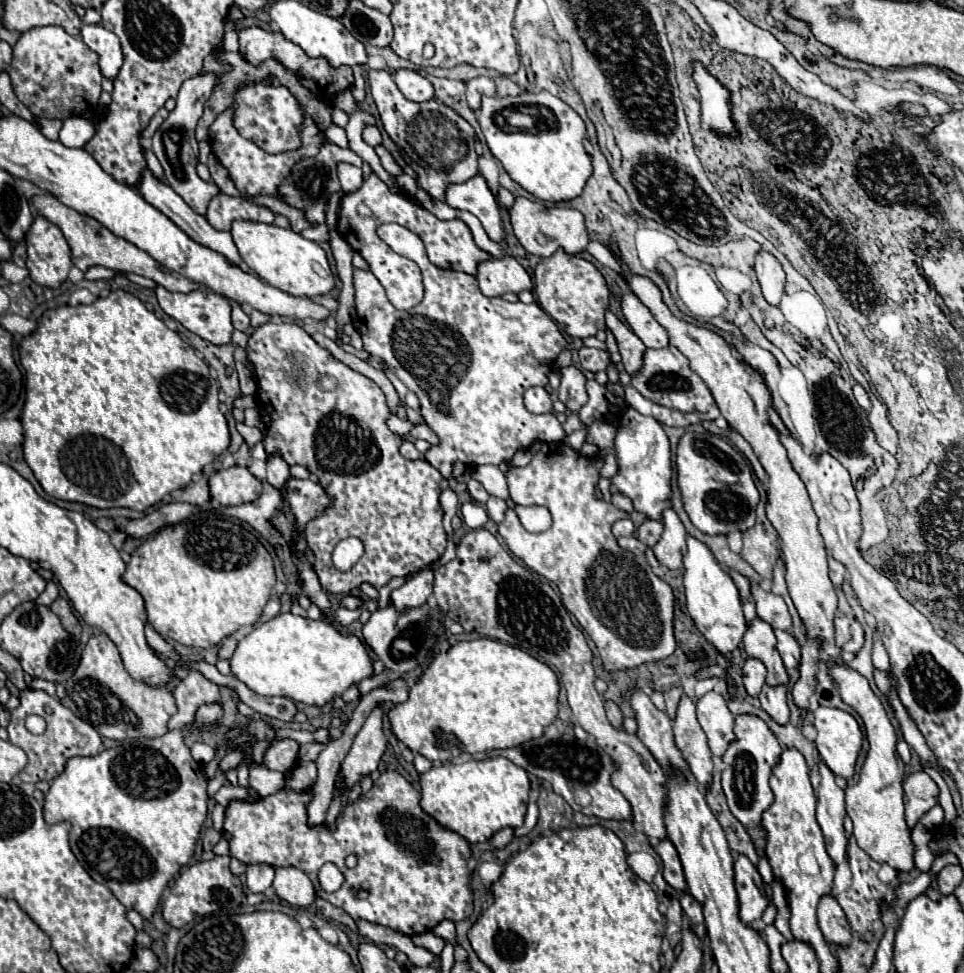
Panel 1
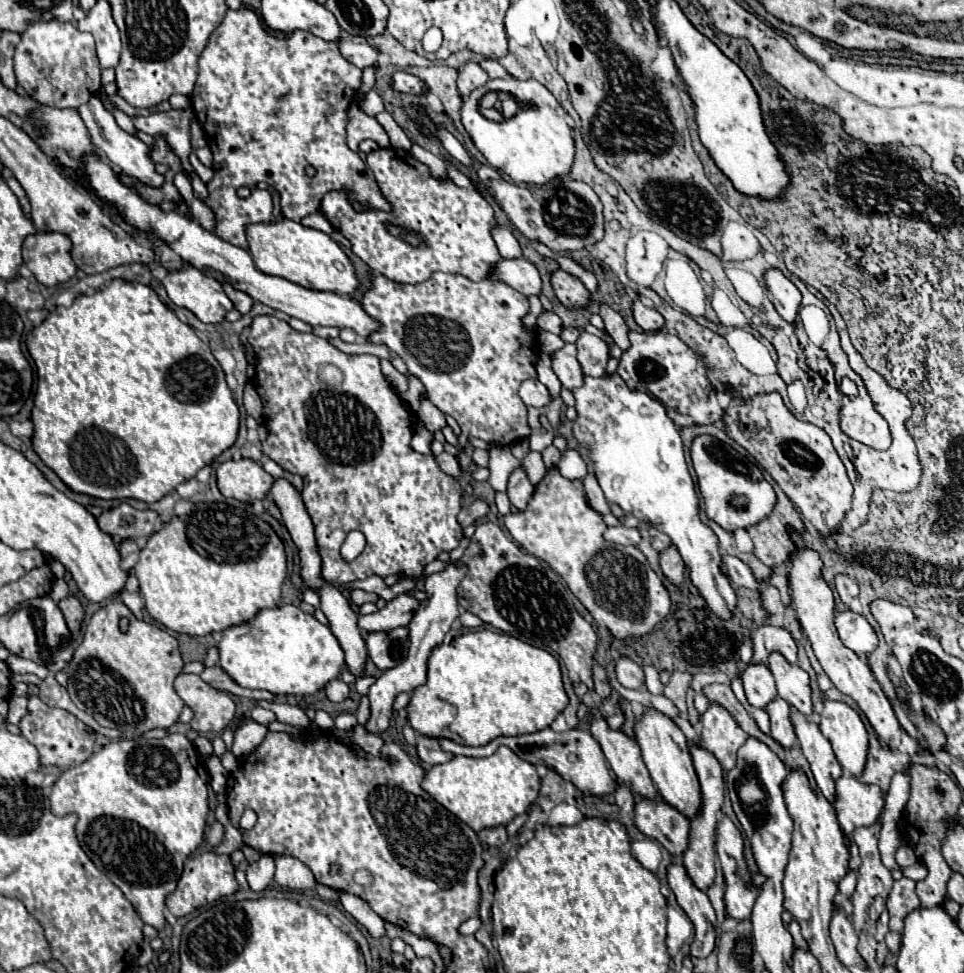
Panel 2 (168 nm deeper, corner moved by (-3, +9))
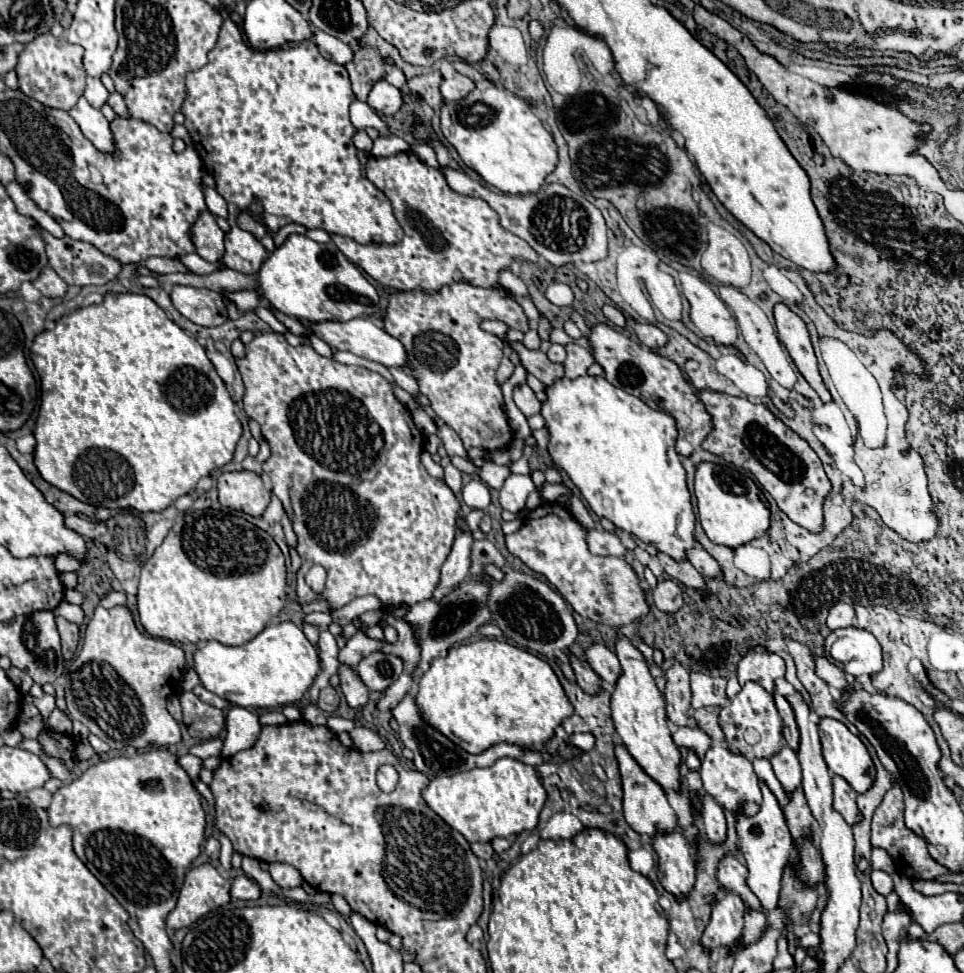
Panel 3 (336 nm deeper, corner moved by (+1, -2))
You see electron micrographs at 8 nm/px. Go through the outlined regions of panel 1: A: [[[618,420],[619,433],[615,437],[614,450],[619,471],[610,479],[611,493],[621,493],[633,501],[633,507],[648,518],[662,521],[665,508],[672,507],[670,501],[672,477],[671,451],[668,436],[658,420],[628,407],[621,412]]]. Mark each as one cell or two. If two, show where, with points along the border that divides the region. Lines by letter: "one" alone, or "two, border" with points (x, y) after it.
A: one

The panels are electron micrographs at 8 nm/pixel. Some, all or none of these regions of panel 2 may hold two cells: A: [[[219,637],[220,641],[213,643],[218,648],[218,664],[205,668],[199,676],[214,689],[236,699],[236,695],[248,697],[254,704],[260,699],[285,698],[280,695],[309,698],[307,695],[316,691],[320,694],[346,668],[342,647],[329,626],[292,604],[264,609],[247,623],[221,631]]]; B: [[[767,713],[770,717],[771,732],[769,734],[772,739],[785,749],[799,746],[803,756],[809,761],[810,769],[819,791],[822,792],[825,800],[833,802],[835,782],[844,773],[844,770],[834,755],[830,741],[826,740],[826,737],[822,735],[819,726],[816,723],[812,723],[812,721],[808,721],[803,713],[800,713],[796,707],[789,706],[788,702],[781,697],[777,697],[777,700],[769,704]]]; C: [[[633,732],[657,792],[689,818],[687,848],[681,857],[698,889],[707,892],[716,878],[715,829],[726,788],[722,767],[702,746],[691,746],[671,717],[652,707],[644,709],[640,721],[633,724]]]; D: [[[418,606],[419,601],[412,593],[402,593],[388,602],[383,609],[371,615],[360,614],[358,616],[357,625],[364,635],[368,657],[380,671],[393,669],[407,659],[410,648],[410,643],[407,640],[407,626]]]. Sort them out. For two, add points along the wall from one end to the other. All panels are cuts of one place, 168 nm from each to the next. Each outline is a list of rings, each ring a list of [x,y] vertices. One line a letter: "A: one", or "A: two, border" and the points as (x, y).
A: two, border (218, 664), (237, 684), (247, 688), (269, 691), (276, 698)
B: two, border (789, 706), (789, 720), (797, 739), (797, 745)
C: two, border (690, 745), (689, 752), (692, 766), (698, 780), (699, 803), (694, 815), (689, 818)
D: two, border (406, 626), (400, 626), (387, 632), (368, 632), (364, 635)

